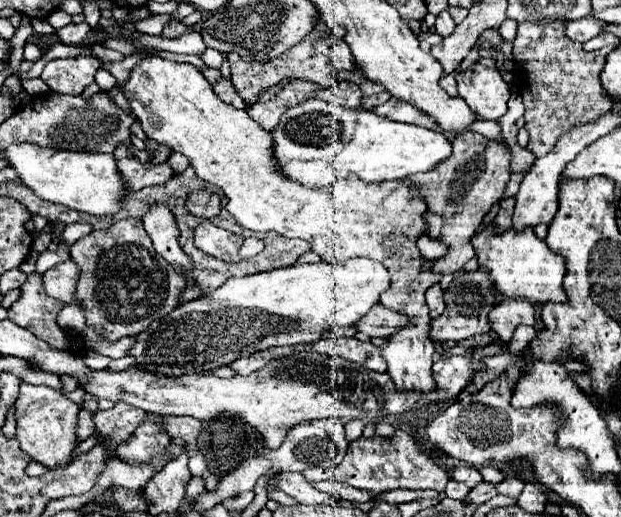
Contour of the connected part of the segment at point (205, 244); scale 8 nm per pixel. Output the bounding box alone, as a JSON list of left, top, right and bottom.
[195,221,243,263]

